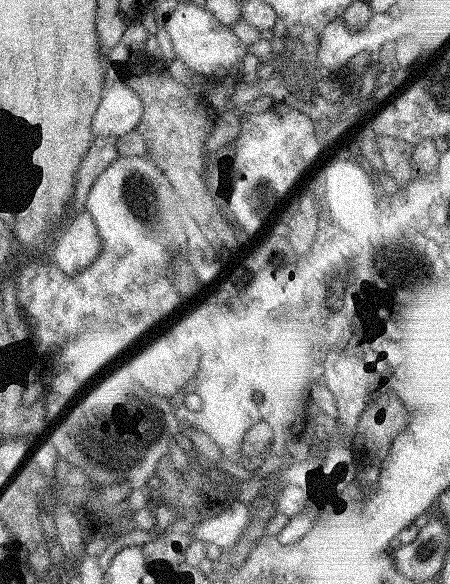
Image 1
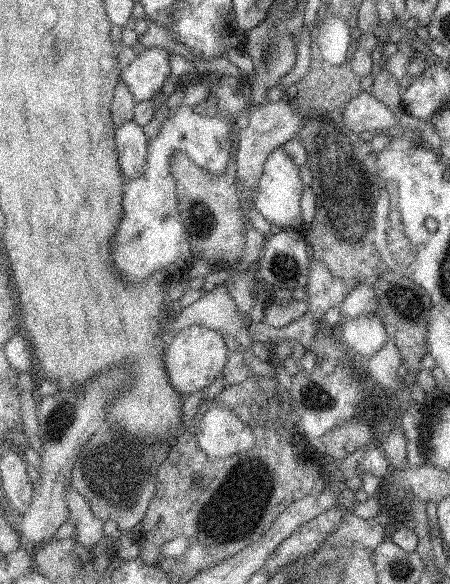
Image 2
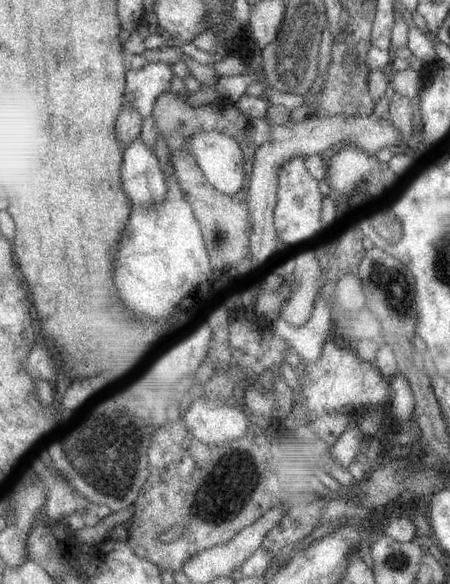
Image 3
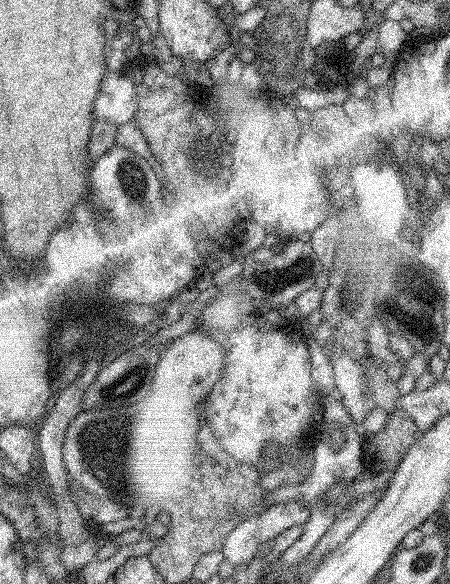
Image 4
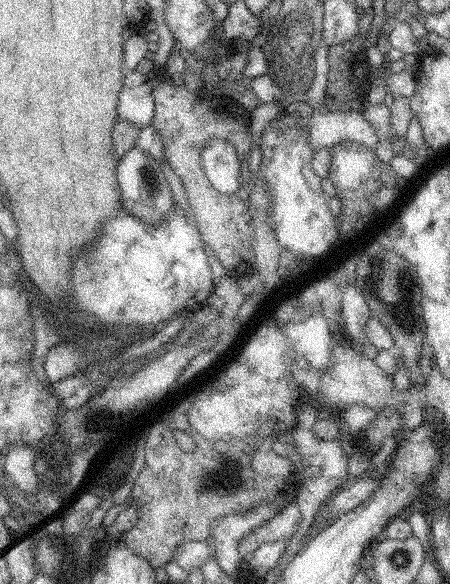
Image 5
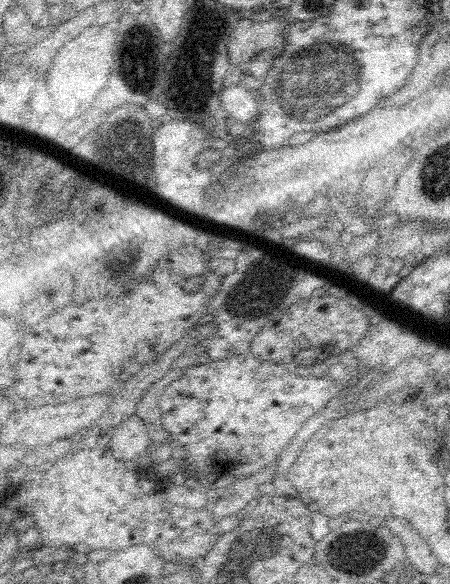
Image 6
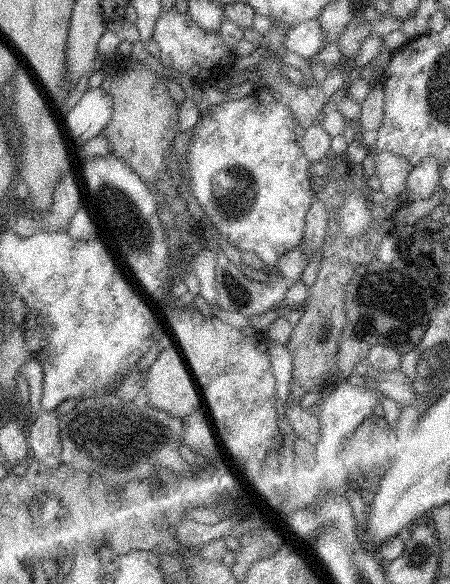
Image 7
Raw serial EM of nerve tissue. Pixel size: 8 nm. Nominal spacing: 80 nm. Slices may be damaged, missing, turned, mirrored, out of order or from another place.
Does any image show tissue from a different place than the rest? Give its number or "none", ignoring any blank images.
6

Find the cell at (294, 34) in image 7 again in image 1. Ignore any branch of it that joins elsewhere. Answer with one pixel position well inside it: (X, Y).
(338, 45)

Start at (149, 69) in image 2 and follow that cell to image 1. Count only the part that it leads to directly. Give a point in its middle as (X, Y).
(120, 113)

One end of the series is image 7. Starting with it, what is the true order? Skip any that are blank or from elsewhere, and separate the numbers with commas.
7, 1, 4, 5, 3, 2

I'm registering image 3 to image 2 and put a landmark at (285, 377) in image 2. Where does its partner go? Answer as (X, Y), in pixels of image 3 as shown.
(273, 363)

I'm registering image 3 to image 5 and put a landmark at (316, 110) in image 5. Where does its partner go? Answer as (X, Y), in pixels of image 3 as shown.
(319, 115)

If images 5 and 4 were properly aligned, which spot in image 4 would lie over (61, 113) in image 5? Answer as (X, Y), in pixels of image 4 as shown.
(46, 107)

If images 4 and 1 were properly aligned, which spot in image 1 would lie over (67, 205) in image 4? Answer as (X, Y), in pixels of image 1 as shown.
(75, 214)

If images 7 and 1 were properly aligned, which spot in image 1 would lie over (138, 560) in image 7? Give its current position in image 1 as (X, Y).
(124, 557)

